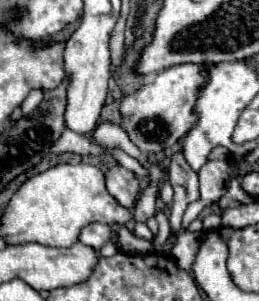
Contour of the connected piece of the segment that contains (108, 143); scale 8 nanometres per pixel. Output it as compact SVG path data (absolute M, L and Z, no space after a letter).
M102 122L102 124L94 130L94 140L100 142L102 146L106 146L106 148L114 148L114 146L118 146L118 148L126 150L128 154L132 154L134 158L138 158L138 162L140 162L144 168L150 168L150 166L152 166L152 162L150 162L144 154L140 154L140 152L136 150L136 146L128 140L126 132L124 132L118 124Z

